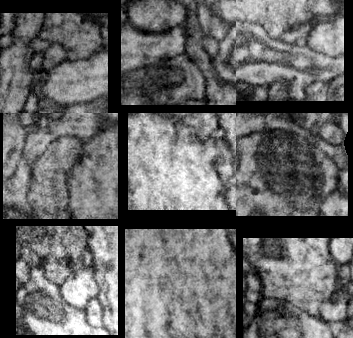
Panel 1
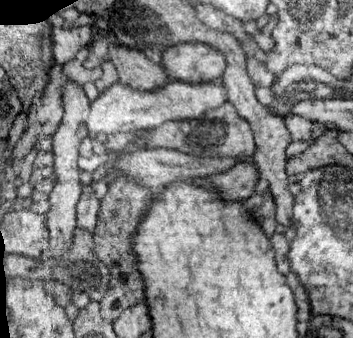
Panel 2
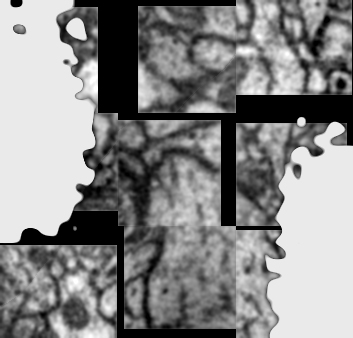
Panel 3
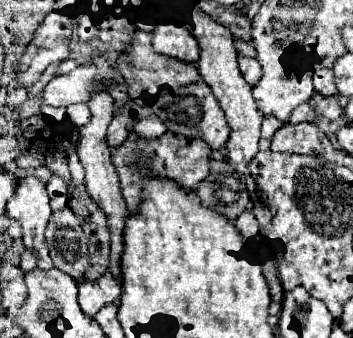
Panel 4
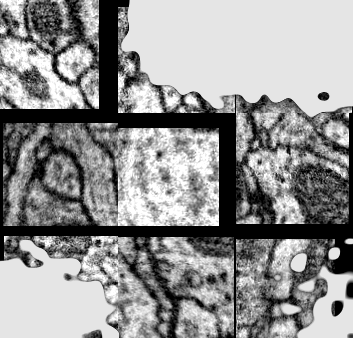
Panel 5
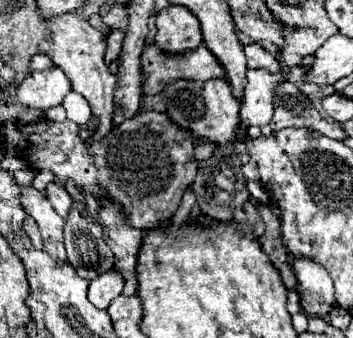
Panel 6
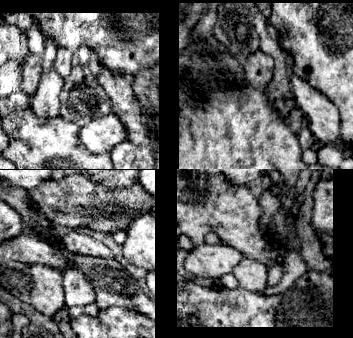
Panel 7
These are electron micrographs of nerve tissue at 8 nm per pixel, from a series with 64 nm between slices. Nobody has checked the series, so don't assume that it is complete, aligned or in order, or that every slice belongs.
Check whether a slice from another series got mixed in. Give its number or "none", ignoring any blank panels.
none

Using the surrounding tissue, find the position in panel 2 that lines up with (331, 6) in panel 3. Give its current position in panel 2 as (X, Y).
(298, 56)

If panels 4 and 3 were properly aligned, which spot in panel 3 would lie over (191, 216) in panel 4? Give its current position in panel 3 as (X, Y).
(212, 200)

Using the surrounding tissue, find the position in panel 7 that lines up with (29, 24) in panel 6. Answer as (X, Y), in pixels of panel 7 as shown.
(204, 207)

